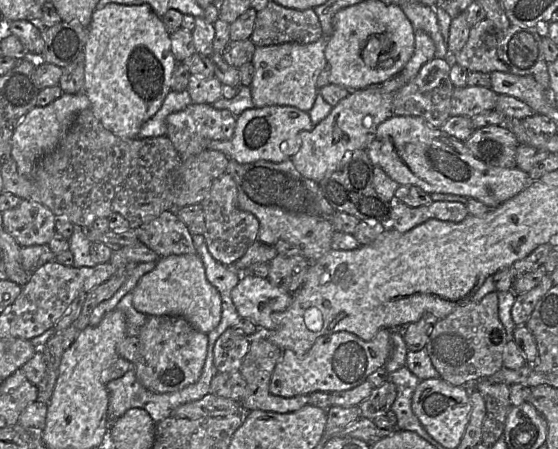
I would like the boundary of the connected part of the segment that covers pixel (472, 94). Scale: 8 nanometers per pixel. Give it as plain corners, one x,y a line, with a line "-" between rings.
465,86
454,88
450,116
472,117
487,110
495,110
498,94
491,88

